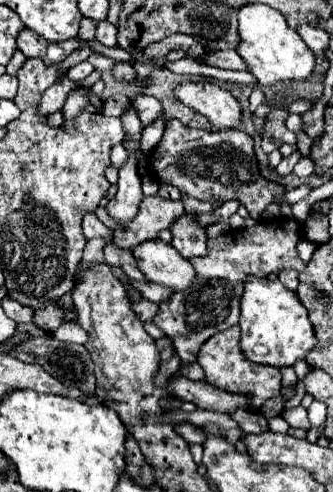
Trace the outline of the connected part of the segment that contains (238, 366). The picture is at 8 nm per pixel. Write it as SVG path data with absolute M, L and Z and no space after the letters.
M231 326L227 330L223 330L221 334L215 334L213 338L209 338L205 342L205 346L201 346L197 362L201 364L201 368L207 374L207 382L233 392L233 394L245 394L251 398L253 410L259 410L261 404L273 396L277 396L281 392L281 372L273 366L257 366L253 362L249 362L245 358L245 354L241 354L239 348L239 326Z

